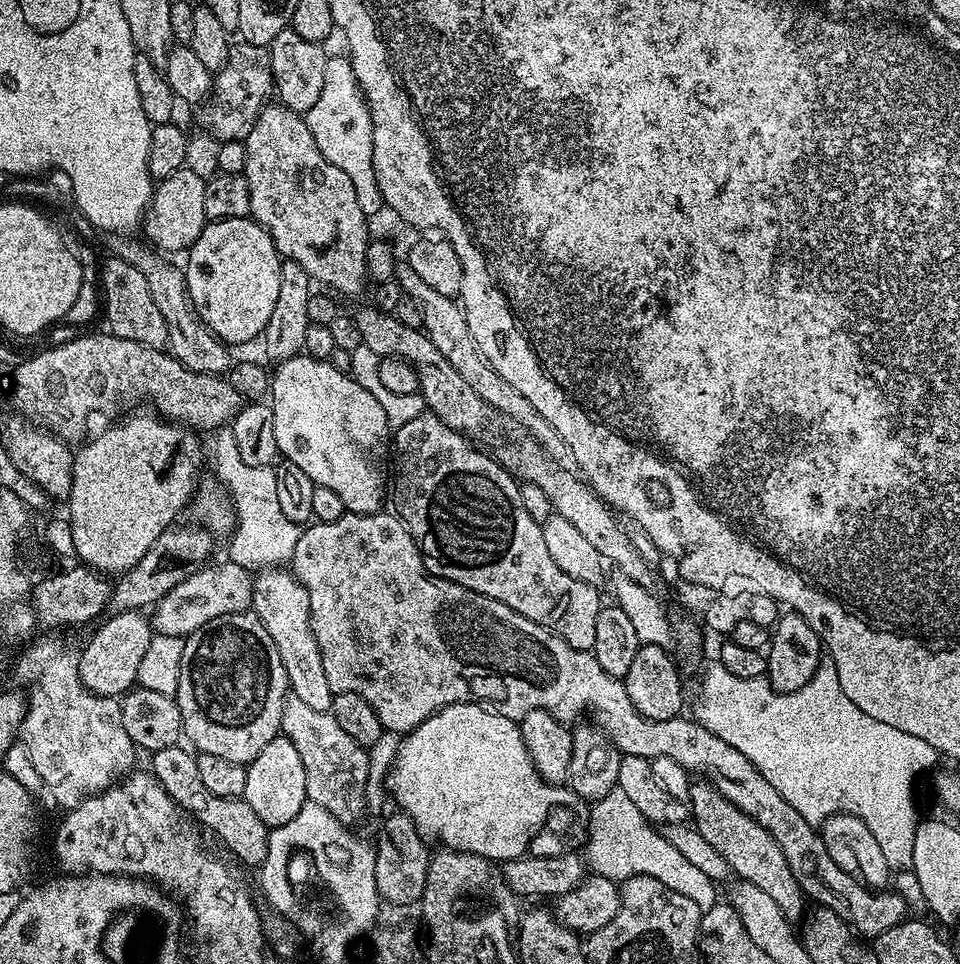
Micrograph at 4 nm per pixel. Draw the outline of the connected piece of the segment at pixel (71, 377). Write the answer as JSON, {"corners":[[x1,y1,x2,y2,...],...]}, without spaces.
{"corners":[[104,330,93,336,80,336,69,344,48,348,29,360,23,360,15,365,16,373,12,376,12,396,17,406,24,412,48,412,47,427,65,442,83,441,89,435,88,419,91,416,115,417,120,407,132,410,143,405,140,404,143,400,152,400,151,407,164,419,179,422,193,430,225,427,242,407,241,394,234,390,230,380,223,375,196,373,176,360,168,350,142,346,142,342,130,342,130,338,118,338]]}

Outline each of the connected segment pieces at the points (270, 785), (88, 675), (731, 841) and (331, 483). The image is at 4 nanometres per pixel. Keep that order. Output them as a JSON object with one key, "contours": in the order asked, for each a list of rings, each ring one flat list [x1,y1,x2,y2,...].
{"contours":[[[278,735,262,749,262,754,247,765,246,790,243,799,266,822,269,830,278,826,286,826,302,806,309,803,306,794,306,770,302,770,302,758,298,758,298,750,294,750,294,742,284,735]],[[143,611,108,616,105,621,105,624,89,638,88,645,84,649,82,647,79,649,80,665,78,666,78,674,84,685,94,694,120,698,137,683,142,658,145,657,151,646,154,633,149,617]],[[708,782,693,783,690,793,690,816,702,838,706,838,706,842,714,846,729,864,731,871,736,876,740,875,741,881,758,886,758,890,765,892,778,905,778,910,786,914,788,920,796,922,805,915,804,892,790,871,778,842,774,842,772,835,757,820,742,814,742,810,738,810,734,802,730,802]],[[307,354,291,356,289,360,279,361,275,365,275,370,270,376,270,403,274,414,274,438,276,439,276,451,281,457,294,466,299,466,306,473,306,478,310,478,316,486,326,486,326,490,334,490,338,498,342,498,345,509,348,512,356,512,359,516,369,516,372,512,379,512,386,504,386,480,384,484,384,455,390,452,390,429,386,422,386,414,382,410,382,405,378,403,378,398,370,394,370,390,362,390,358,382,352,379,351,375,339,372,328,360,314,360]]]}

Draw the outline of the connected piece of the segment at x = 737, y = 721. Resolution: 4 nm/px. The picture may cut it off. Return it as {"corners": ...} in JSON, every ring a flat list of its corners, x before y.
{"corners":[[830,658,821,659,814,678,810,678,810,682,806,682,806,686,802,686,802,690,794,690,793,692,776,692,764,676,737,678,735,674,730,674,730,670,726,670,726,666,712,662,712,665,700,676,700,689,696,692,696,705,693,706,691,715,703,728,710,730,710,734,718,734,718,738,722,738,722,742,734,746,734,750,738,750,738,754,746,754,746,758,760,771,762,778,766,778,766,782,770,782,770,786,774,786,774,790,778,790,778,794,782,794,782,798,786,798,786,802,790,802,790,806,794,806,794,810,798,810,798,814,802,814,802,818,806,818,806,822,819,826,824,823,826,818,839,812,862,818,862,822,866,822,866,826,870,826,870,834,874,834,874,838,878,838,878,846,882,846,882,850,886,854,889,869,905,868,906,870,906,872,898,873,897,876,895,873,894,891,907,902,909,909,916,910,916,908,923,909,925,907,918,878,915,877,912,870,908,869,911,869,914,858,914,840,918,823,916,779,927,768,935,766,936,760,938,761,938,753,932,749,930,742,922,742,922,738,914,738,914,734,906,734,906,730,898,730,895,726,886,726,886,722,878,722,878,718,870,718,868,712,863,712,854,702,850,702,850,698,846,698,846,694,838,682,838,670]]}

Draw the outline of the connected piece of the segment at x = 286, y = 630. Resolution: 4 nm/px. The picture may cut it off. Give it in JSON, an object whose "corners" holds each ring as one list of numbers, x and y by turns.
{"corners":[[280,566,266,568,255,573,250,608,262,626,266,626,266,634,274,638,274,646,278,646,278,658,282,658,291,695,302,698,302,702,314,710,331,712,334,693,330,690,330,682,326,682,322,654,314,638,308,591,298,583,291,571]]}

